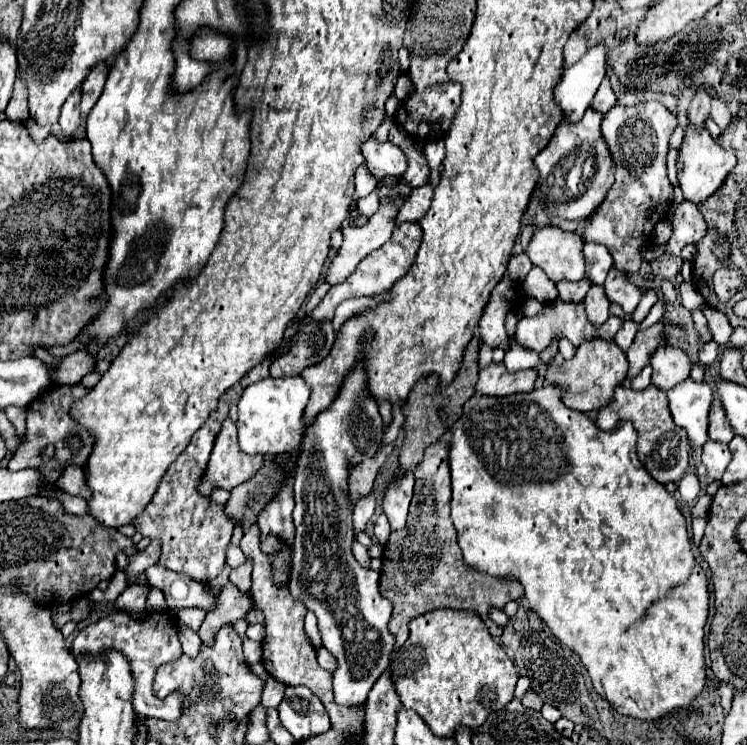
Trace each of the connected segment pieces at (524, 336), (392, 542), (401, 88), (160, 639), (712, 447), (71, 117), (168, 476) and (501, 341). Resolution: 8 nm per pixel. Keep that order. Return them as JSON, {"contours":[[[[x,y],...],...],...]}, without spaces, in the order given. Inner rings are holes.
{"contours":[[[[559,299],[551,301],[545,305],[545,311],[535,315],[535,317],[523,317],[519,323],[517,323],[517,331],[515,331],[515,341],[525,347],[525,349],[531,349],[535,353],[543,353],[551,339],[557,335],[559,339],[561,337],[567,337],[572,339],[572,344],[577,348],[581,342],[587,341],[587,339],[593,339],[593,337],[601,337],[601,339],[613,339],[613,335],[617,333],[617,329],[621,329],[623,325],[623,319],[621,317],[615,317],[611,315],[601,327],[595,327],[589,323],[589,319],[585,317],[585,311],[583,311],[583,303],[563,303]]],[[[441,439],[425,449],[425,457],[415,471],[415,495],[409,509],[409,521],[407,527],[401,531],[393,531],[385,551],[383,551],[383,569],[381,569],[381,595],[391,599],[393,603],[393,615],[389,621],[389,631],[397,637],[397,647],[401,647],[409,637],[409,621],[429,613],[433,609],[471,609],[477,611],[479,617],[489,627],[493,639],[499,641],[503,627],[495,625],[487,613],[489,607],[503,609],[507,601],[519,599],[523,595],[523,587],[513,577],[491,577],[489,573],[481,573],[463,561],[461,547],[457,543],[457,529],[453,527],[453,521],[449,517],[449,501],[451,501],[451,473],[449,473],[449,441]]],[[[401,75],[401,77],[397,79],[397,83],[395,83],[395,93],[393,93],[393,95],[403,101],[409,93],[411,93],[411,81],[409,81],[409,77]]],[[[113,611],[107,617],[83,627],[79,635],[73,639],[71,653],[75,657],[97,657],[103,653],[103,649],[115,649],[123,653],[131,665],[135,691],[133,691],[133,707],[137,715],[143,717],[157,717],[167,721],[177,721],[183,715],[185,709],[185,695],[181,691],[169,693],[165,699],[157,699],[151,691],[153,677],[159,665],[175,661],[183,655],[181,643],[179,643],[179,625],[177,615],[171,611],[149,611],[145,619],[133,619],[125,611]]],[[[707,441],[703,447],[703,465],[707,467],[707,477],[709,479],[721,479],[727,465],[729,465],[729,447],[723,443],[713,443]]],[[[73,93],[73,97],[69,97],[69,101],[65,101],[63,109],[61,109],[61,119],[59,119],[59,129],[61,129],[61,137],[65,141],[73,141],[75,133],[81,125],[81,115],[79,115],[79,99],[81,93]]],[[[273,355],[265,357],[259,365],[255,365],[245,375],[245,379],[241,383],[233,385],[229,391],[225,391],[221,395],[217,409],[211,413],[211,417],[205,421],[205,425],[193,435],[189,447],[171,463],[171,467],[167,469],[167,473],[161,479],[151,503],[133,521],[133,525],[137,527],[137,531],[143,537],[149,537],[151,541],[161,541],[161,557],[159,557],[157,565],[161,565],[169,571],[185,573],[187,577],[201,581],[201,583],[209,583],[223,571],[225,551],[227,551],[227,545],[231,543],[235,525],[233,525],[233,521],[229,521],[229,517],[225,517],[223,507],[211,503],[209,497],[203,497],[197,487],[201,485],[201,481],[205,477],[209,455],[213,451],[215,437],[221,429],[221,423],[229,415],[227,403],[237,403],[249,383],[269,377],[271,361],[273,361]]],[[[505,275],[499,281],[499,285],[493,289],[491,301],[485,307],[485,313],[479,321],[479,335],[485,345],[493,349],[501,347],[503,351],[509,349],[511,337],[507,335],[507,329],[505,329],[505,317],[511,311],[511,301],[515,295],[519,295],[519,291],[511,281],[511,277]]]]}

